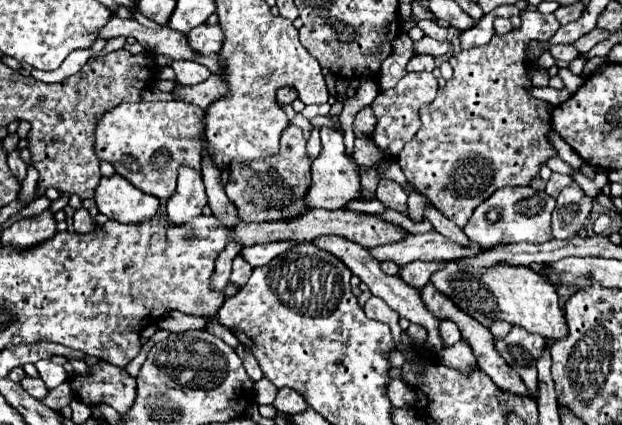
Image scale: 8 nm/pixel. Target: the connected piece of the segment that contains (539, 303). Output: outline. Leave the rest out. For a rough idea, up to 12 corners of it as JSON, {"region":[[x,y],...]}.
{"region":[[449,261],[431,283],[485,327],[567,335],[555,287],[531,267]]}

